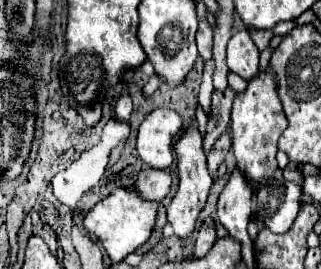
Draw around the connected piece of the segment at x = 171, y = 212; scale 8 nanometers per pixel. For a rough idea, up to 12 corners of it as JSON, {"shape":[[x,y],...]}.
{"shape":[[196,122],[178,140],[180,184],[166,214],[194,232],[212,178]]}

